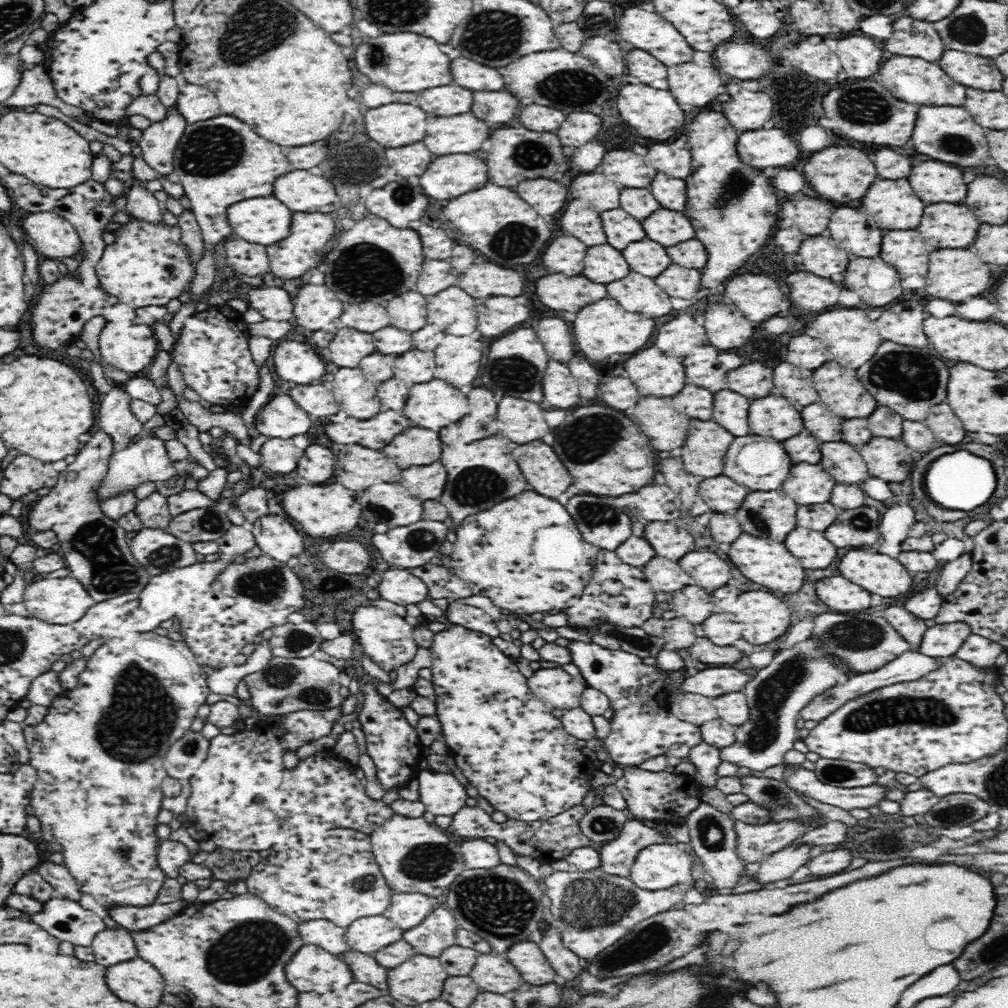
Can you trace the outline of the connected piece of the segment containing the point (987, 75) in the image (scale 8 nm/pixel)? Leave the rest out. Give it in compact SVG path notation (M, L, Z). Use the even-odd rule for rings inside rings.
M945 49L936 63L950 78L966 86L986 91L1002 88L1004 75L991 58Z

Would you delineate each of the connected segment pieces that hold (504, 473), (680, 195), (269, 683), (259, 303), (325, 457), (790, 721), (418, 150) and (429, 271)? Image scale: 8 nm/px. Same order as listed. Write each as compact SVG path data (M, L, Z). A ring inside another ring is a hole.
M496 434L496 436L492 435L470 443L453 443L443 447L440 462L447 470L448 480L438 501L446 507L451 520L448 527L451 535L446 537L447 539L440 546L443 555L451 555L453 551L451 537L464 518L478 514L482 510L488 510L496 506L500 500L506 500L527 491L526 480L510 454L510 448L508 448L510 443L509 438L502 438L500 434Z
M657 172L648 188L661 207L683 212L687 202L684 182L685 179L674 178Z
M313 656L306 658L272 657L270 662L258 670L244 677L246 687L250 693L250 699L246 706L253 706L258 716L262 718L276 717L289 714L298 710L327 710L335 708L339 702L339 668L332 663L315 659Z
M252 288L247 292L246 301L266 320L288 321L294 316L292 298L282 288Z
M312 444L306 448L304 456L300 458L300 464L294 474L306 478L310 484L322 484L332 478L332 468L334 466L334 456L328 448L320 444Z
M810 634L808 638L794 642L788 648L774 650L769 665L758 669L744 686L744 695L750 707L750 719L735 729L735 741L721 750L722 760L746 766L750 770L766 770L784 761L794 740L799 738L796 723L804 707L814 702L820 694L828 694L834 686L846 682L853 672L845 666L845 658L837 658L829 652L821 638Z
M422 142L410 146L386 148L385 156L389 166L404 178L422 176L428 164L432 162L432 154L426 150Z
M425 258L422 274L418 278L417 291L427 297L438 294L450 286L459 286L460 271L452 268L448 260Z

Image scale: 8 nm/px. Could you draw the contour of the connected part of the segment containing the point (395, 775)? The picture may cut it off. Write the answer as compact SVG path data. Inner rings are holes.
M366 682L360 685L359 690L364 701L359 705L359 716L356 725L361 728L364 734L366 740L366 755L373 760L375 766L375 779L378 781L384 793L392 788L395 788L398 792L399 788L404 786L406 782L416 778L418 772L424 767L426 761L425 746L419 739L416 727L410 725L406 717L404 717L402 709L392 704L388 698L382 696L373 683Z

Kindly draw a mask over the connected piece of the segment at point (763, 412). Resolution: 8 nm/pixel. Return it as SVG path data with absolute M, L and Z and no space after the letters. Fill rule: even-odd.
M766 396L750 404L748 428L750 434L774 434L774 438L785 441L804 430L802 416L790 406L788 398Z

